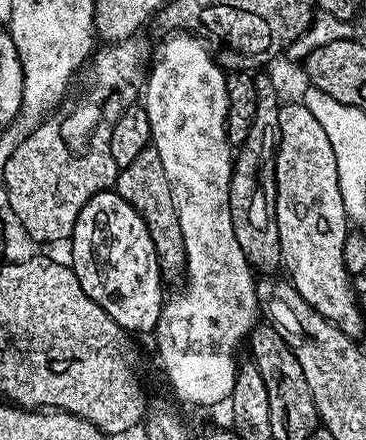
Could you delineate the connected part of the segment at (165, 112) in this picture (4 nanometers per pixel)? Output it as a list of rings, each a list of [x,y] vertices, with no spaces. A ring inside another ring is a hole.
[[[169,35],[161,54],[156,54],[151,68],[147,73],[147,80],[143,86],[143,104],[147,111],[147,119],[151,119],[152,148],[159,151],[159,159],[163,159],[163,171],[167,171],[167,179],[173,184],[173,201],[177,205],[179,215],[179,227],[183,227],[183,247],[185,248],[185,290],[178,297],[173,297],[164,302],[161,314],[157,320],[155,338],[157,337],[157,353],[161,356],[161,365],[165,368],[165,375],[169,379],[169,385],[177,392],[181,401],[189,405],[217,405],[220,401],[228,402],[233,395],[239,360],[237,361],[237,344],[252,334],[259,318],[259,301],[257,305],[257,285],[253,282],[254,270],[248,259],[243,255],[243,247],[239,247],[239,239],[235,239],[235,231],[231,227],[231,211],[229,210],[229,184],[233,178],[233,163],[235,160],[234,146],[229,144],[229,132],[225,130],[225,120],[229,114],[227,103],[227,87],[225,86],[226,70],[217,64],[210,46],[197,35]]]

